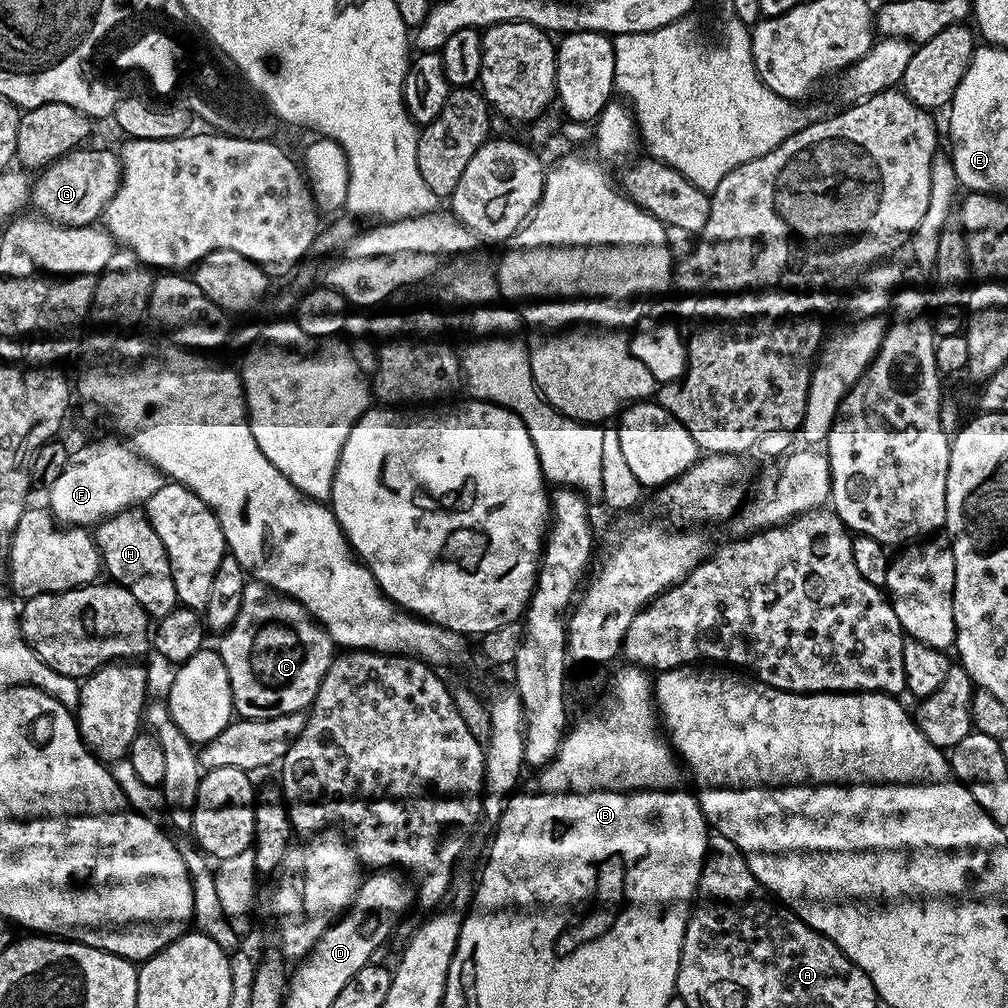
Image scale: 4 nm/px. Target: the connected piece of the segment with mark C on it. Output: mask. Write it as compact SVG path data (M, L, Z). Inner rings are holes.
M252 580L251 582L245 583L244 589L242 590L242 606L240 607L238 618L234 618L232 625L222 633L219 640L220 645L218 645L218 651L222 662L225 663L226 671L229 674L235 715L242 720L278 718L282 714L294 714L295 712L304 712L305 710L311 709L314 698L318 694L318 686L322 686L322 678L326 678L326 670L332 665L334 659L334 645L328 631L296 600L292 600L289 596L284 596L280 592L275 592L274 589L266 586L260 580Z

